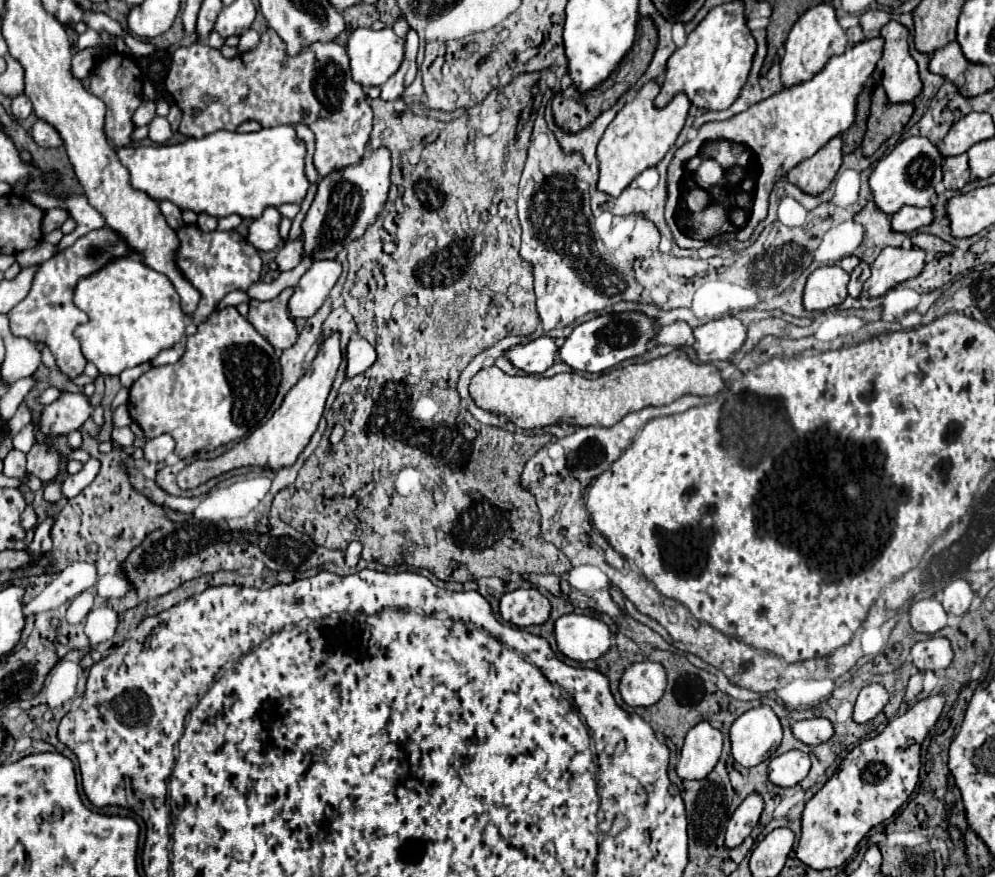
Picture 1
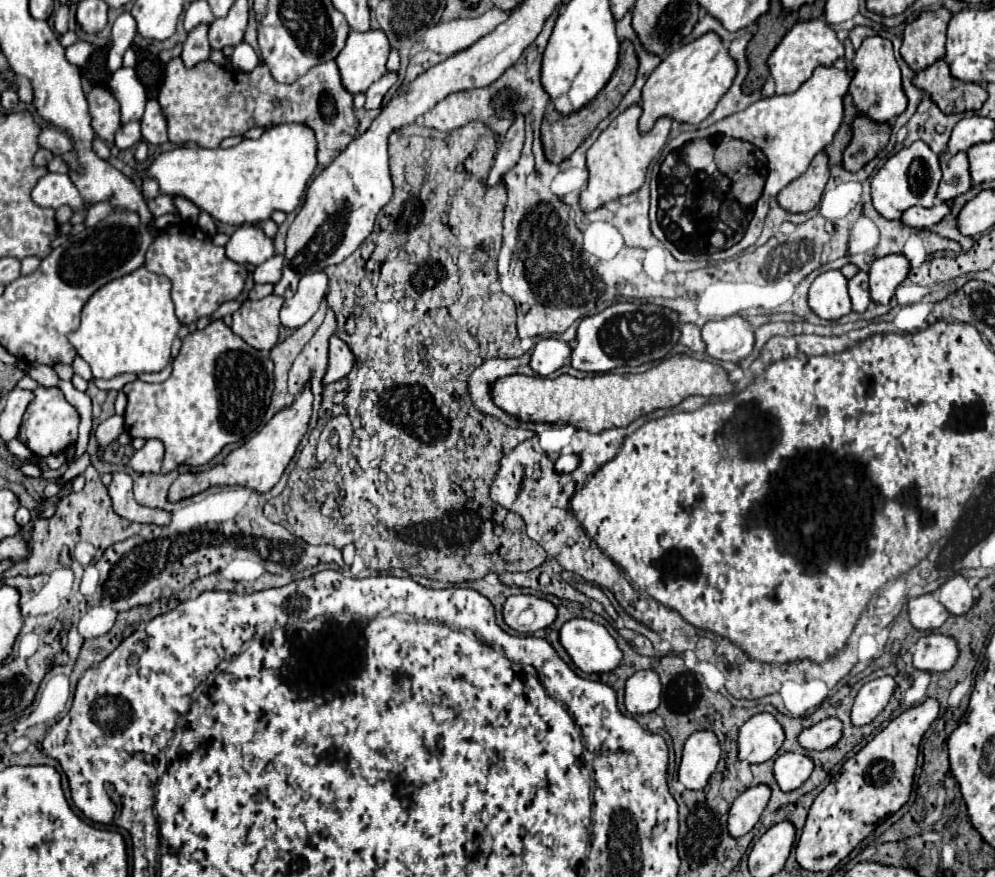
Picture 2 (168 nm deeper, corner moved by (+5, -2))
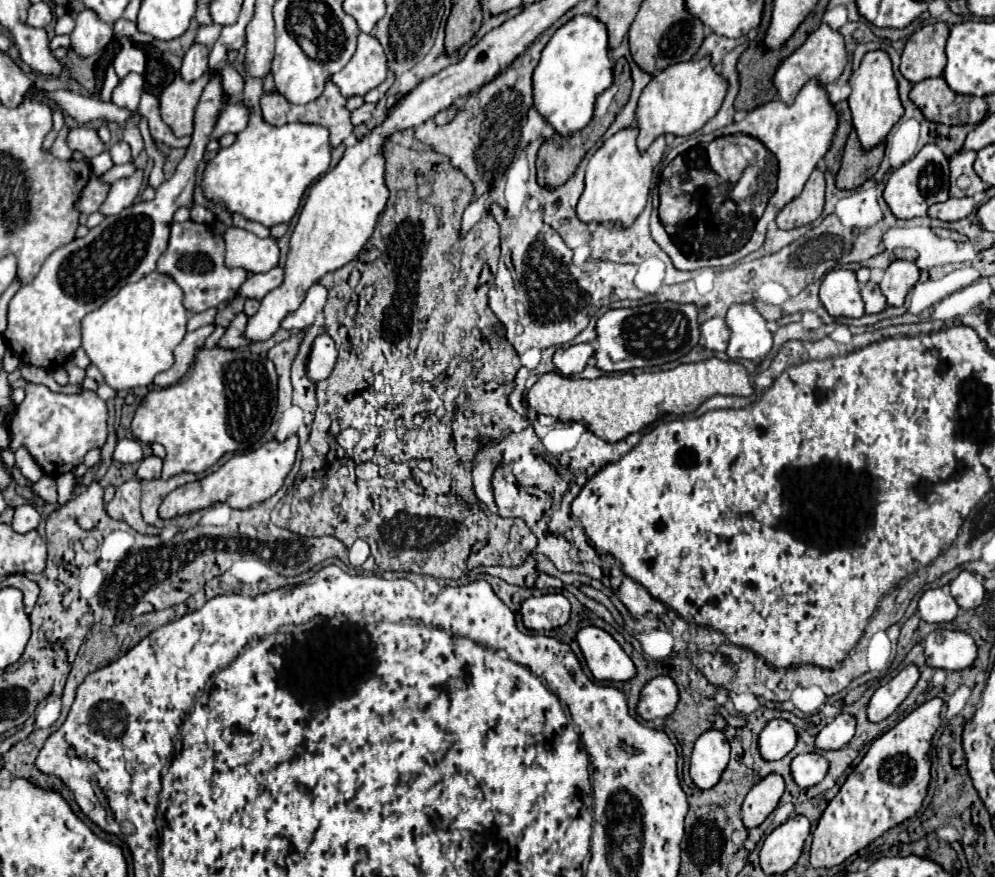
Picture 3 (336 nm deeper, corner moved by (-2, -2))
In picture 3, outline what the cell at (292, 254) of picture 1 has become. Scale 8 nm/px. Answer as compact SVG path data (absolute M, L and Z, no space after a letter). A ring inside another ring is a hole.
M274 267L266 273L252 273L244 281L244 287L240 287L240 295L246 299L262 299L266 293L280 287L282 281L284 281L284 269L282 267Z

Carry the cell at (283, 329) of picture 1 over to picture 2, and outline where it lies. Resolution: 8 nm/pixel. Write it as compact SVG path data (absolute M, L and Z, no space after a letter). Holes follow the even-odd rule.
M269 295L259 301L243 301L233 313L233 333L253 349L273 349L279 337L279 309L283 297Z

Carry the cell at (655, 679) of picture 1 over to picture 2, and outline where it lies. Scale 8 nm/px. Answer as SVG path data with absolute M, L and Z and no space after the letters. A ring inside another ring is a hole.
M637 671L627 679L625 709L631 715L651 713L661 701L661 681L655 671Z

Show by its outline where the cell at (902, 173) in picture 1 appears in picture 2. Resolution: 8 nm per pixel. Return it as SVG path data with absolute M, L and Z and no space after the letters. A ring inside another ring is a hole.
M915 141L911 147L905 147L897 155L893 155L875 175L871 183L873 205L885 219L901 219L901 215L913 205L933 207L939 179L939 157L929 149L927 143Z

